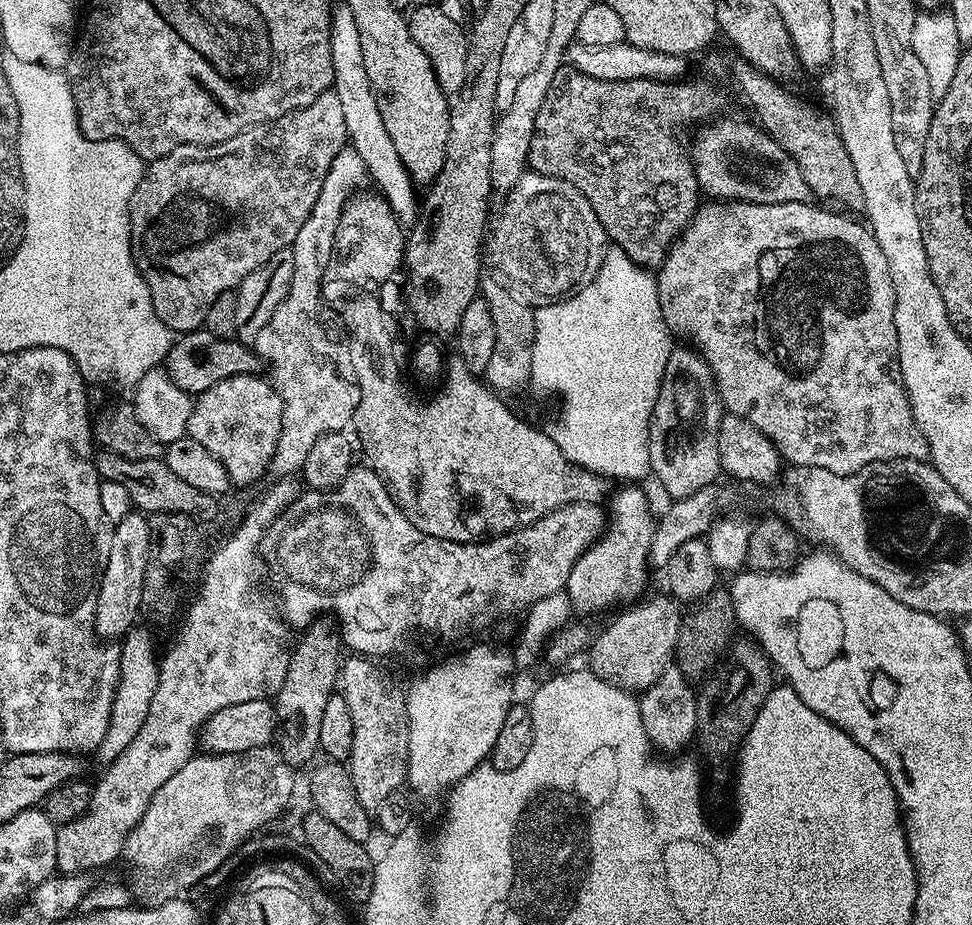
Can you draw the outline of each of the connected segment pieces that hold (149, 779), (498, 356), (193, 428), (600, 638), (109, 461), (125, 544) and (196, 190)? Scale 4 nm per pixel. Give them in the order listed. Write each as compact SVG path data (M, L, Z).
M280 478L275 483L261 500L256 500L249 506L244 521L217 546L216 553L207 557L202 568L202 579L199 581L200 593L192 605L187 605L188 617L185 618L172 649L165 656L163 653L160 660L158 690L154 690L150 714L146 714L142 730L138 730L134 742L130 742L130 746L126 746L126 750L118 754L115 762L103 769L104 777L94 784L88 809L76 820L57 827L56 866L61 873L88 874L93 871L91 868L104 868L115 860L119 861L128 835L132 833L142 814L146 814L146 806L150 806L150 798L154 798L162 782L167 782L173 774L178 774L178 770L182 770L182 766L186 766L186 762L197 751L199 730L208 721L210 714L218 714L218 710L234 706L238 702L275 697L276 691L282 686L290 655L290 628L275 607L272 609L266 601L256 600L256 575L262 572L260 540L274 518L298 495L298 488L291 484L291 479Z
M495 278L485 279L482 284L482 299L490 306L490 318L494 318L494 354L490 354L490 366L486 366L486 370L482 374L483 379L486 381L489 388L495 390L497 393L505 394L504 392L516 392L520 387L527 385L532 378L532 359L534 358L534 318L536 317L535 311L531 307L518 302L518 298L513 298L510 295L510 290L506 290L506 286L502 286L500 281Z
M263 375L231 376L210 390L195 397L188 435L193 436L214 458L226 466L226 474L233 485L252 484L272 464L272 455L278 446L278 434L282 430L282 402Z
M671 594L663 595L645 595L629 603L625 612L618 613L597 636L595 633L586 652L587 667L595 676L639 694L649 688L663 674L664 669L673 663L680 633L682 604Z
M107 450L97 451L94 459L96 472L100 479L120 483L130 494L133 505L141 513L169 512L178 514L182 518L191 518L196 522L212 520L216 516L217 497L206 494L206 490L198 490L195 486L189 486L183 478L178 478L178 474L174 474L174 470L164 465L163 459L135 460Z
M133 510L126 518L115 521L110 538L110 558L106 562L106 570L102 574L98 590L94 621L97 637L108 642L115 641L112 640L115 636L123 637L137 623L136 615L139 617L142 612L140 603L151 545L152 524L147 515Z
M334 90L323 92L310 106L302 106L302 110L294 110L288 116L278 118L273 124L259 124L253 128L247 128L244 132L237 132L234 138L223 140L217 144L183 144L170 154L151 161L144 169L144 177L138 182L134 194L128 203L128 225L132 235L132 251L136 258L136 267L139 268L141 276L144 277L146 286L152 295L152 305L162 318L162 322L173 333L183 334L195 332L205 323L207 311L211 304L224 291L239 288L244 281L262 262L274 258L278 250L291 248L294 238L298 238L298 230L302 230L302 222L310 218L310 210L314 210L314 202L318 202L318 194L322 190L322 182L326 182L326 174L338 158L338 154L349 143L348 131L346 130L345 112L342 111L342 101Z

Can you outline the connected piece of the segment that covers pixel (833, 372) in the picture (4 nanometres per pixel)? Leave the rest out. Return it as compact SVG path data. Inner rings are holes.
M708 202L684 227L684 233L673 244L656 272L662 318L668 331L677 337L685 336L695 348L716 379L718 394L731 415L750 422L772 445L789 465L798 468L821 468L830 474L849 476L879 460L929 459L928 443L914 422L908 395L900 373L898 358L898 330L894 326L894 282L890 282L890 266L882 246L872 237L863 223L851 220L843 211L827 212L819 203L782 202L781 204L750 204L747 202Z

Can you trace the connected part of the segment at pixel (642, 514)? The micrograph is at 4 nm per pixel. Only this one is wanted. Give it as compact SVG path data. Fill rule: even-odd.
M620 486L617 492L615 489L611 493L606 504L607 527L600 539L594 541L572 564L566 591L577 613L600 612L619 600L631 601L645 591L644 571L650 568L648 555L652 545L654 515L648 509L647 494L640 488L643 487Z

